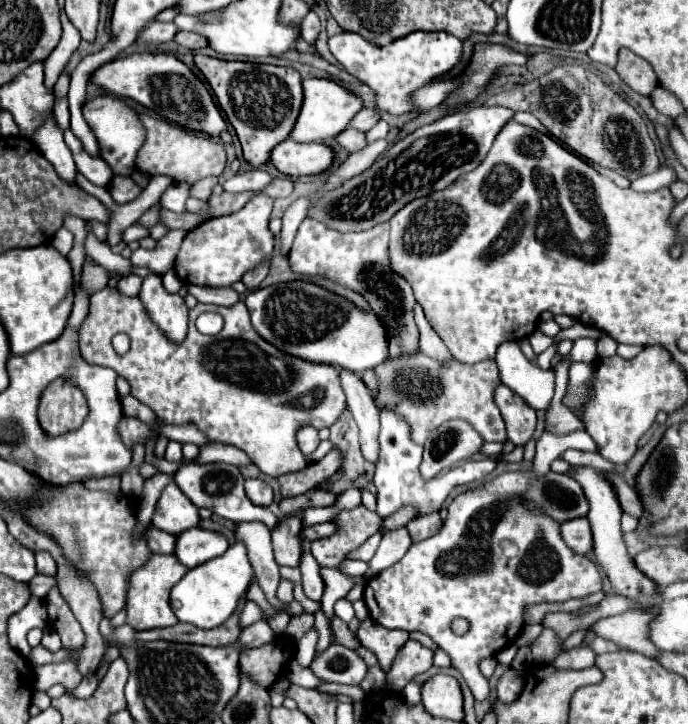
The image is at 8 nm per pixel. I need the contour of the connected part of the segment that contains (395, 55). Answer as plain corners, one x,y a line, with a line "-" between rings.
342,32
336,34
328,40
330,52
332,56
346,68
348,74
352,74
354,78
358,78
362,84
370,86
372,92
376,94
376,106
382,106
384,112
390,112
394,116
402,116
402,114
410,114
410,112
420,112
414,102
412,102
412,94
418,88
424,88
430,82
436,82
440,78
444,78
456,64
460,64
462,60
462,40
454,38
452,34
446,32
412,32
388,46
374,46
370,42
366,42
362,36
358,34
350,34
350,32

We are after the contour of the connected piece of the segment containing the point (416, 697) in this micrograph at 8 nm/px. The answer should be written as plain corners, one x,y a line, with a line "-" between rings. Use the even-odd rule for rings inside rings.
408,682
406,688
402,690
402,696
408,704
418,704
420,702
420,684
418,682

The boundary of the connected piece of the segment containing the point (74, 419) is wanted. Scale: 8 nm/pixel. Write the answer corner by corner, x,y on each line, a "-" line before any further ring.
56,378
46,386
38,404
38,422
44,432
54,436
78,430
86,420
88,406
84,394
66,378

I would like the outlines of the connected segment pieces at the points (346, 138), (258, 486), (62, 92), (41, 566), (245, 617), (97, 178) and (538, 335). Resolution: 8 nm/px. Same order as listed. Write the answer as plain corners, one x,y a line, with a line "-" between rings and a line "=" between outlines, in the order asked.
348,128
348,130
344,130
342,134
338,134
338,136
336,136
336,142
338,142
342,148
346,148
348,152
358,152
358,150
362,150
362,148
368,146
366,134
360,132
360,130
356,130
356,128
=
246,480
246,494
256,506
268,508
274,500
274,490
266,480
=
63,69
59,78
54,86
55,98
67,96
70,84
70,75
=
38,552
36,554
36,570
38,574
50,574
56,576
56,562
48,552
=
246,602
242,608
242,614
240,614
240,626
246,628
258,620
262,620
262,610
254,602
=
68,128
63,135
65,143
72,152
78,170
80,170
92,184
106,188
108,182
110,182
110,178
114,176
112,170
110,170
110,166
108,166
100,156
90,156
90,154
84,150
82,142
72,133
70,128
=
536,329
532,334
530,334
530,336
528,336
528,340
536,355
541,354
554,344
554,338
545,335
539,329

